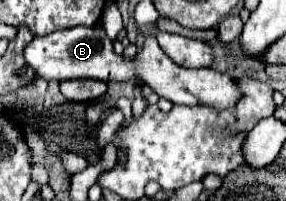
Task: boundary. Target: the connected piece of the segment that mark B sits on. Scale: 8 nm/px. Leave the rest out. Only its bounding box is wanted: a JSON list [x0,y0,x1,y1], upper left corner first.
[24,25,240,109]

